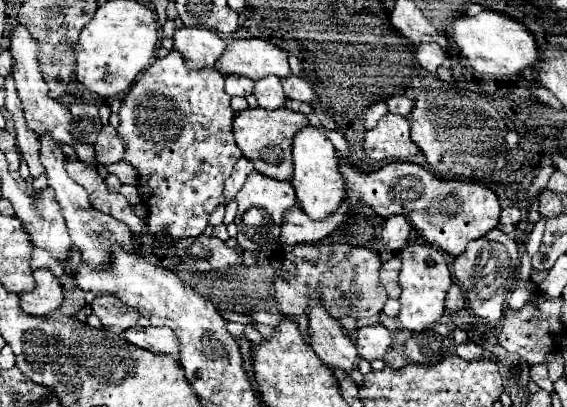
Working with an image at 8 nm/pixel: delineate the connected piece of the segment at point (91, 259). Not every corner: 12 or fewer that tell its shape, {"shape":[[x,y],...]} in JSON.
{"shape":[[48,136],[40,160],[82,260],[108,264],[108,248],[136,252],[120,220],[92,208]]}

